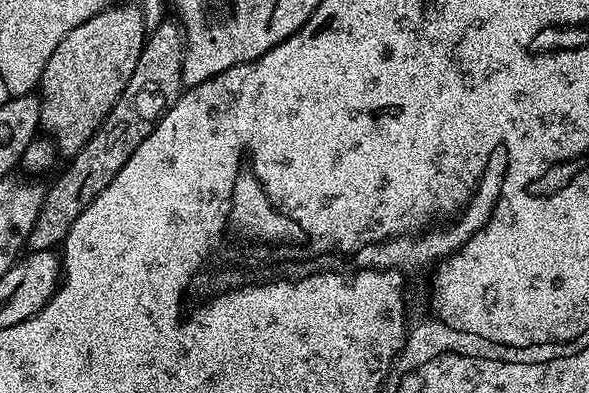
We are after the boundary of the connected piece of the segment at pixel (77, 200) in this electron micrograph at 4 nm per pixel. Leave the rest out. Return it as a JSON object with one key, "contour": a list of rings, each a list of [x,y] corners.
{"contour":[[[165,18],[158,27],[147,33],[142,54],[138,58],[138,66],[134,66],[134,74],[130,74],[130,82],[126,82],[126,90],[114,102],[110,114],[106,114],[104,124],[78,150],[76,155],[67,161],[64,173],[53,182],[44,193],[44,205],[38,214],[38,222],[34,222],[34,230],[30,230],[27,247],[33,252],[47,252],[61,247],[74,222],[78,222],[78,214],[114,182],[118,170],[126,166],[130,154],[142,146],[142,142],[156,128],[160,117],[176,104],[182,91],[182,62],[184,61],[184,30],[175,19]]]}

